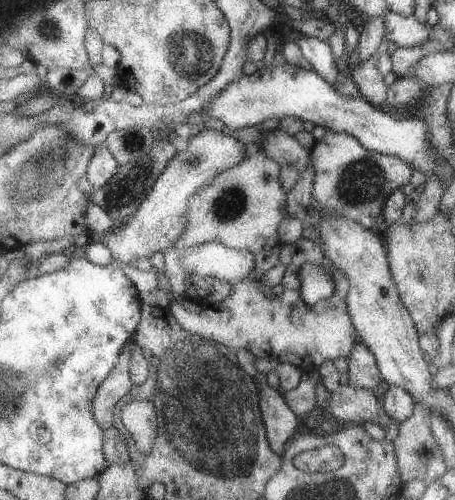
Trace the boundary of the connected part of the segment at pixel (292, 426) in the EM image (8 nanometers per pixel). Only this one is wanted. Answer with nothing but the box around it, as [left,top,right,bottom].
[256,374,299,456]

